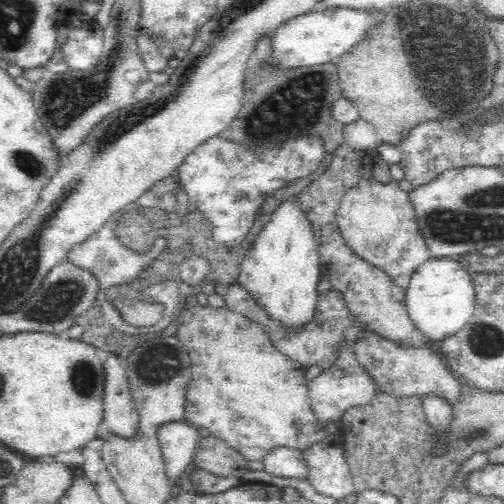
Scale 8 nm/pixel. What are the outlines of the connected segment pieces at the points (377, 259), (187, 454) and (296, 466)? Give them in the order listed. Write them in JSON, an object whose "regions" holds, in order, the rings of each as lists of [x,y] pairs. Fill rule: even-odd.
{"regions":[[[[372,177],[363,179],[346,190],[337,208],[340,231],[350,249],[388,272],[402,288],[406,287],[416,267],[431,258],[414,202],[410,194],[398,186],[398,182],[382,183]]],[[[186,421],[170,423],[158,431],[166,478],[173,486],[194,465],[200,429]]],[[[275,447],[272,448],[264,457],[264,470],[272,474],[279,474],[280,476],[305,476],[306,463],[302,460],[302,451],[290,447]]]]}

